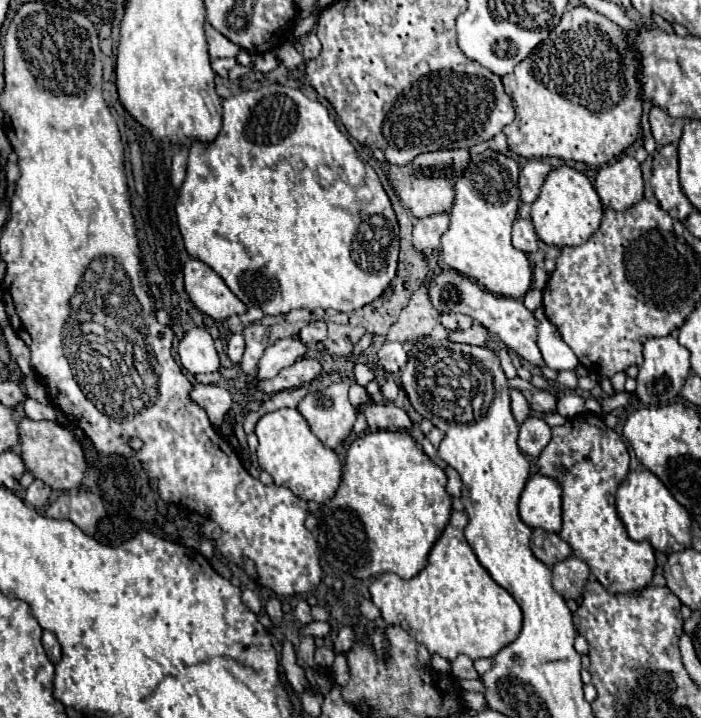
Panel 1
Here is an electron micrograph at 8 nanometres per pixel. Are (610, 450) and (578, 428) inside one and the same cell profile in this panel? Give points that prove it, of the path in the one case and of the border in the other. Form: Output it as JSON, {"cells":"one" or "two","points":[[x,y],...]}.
{"cells":"one","points":[[609,449],[604,440]]}

